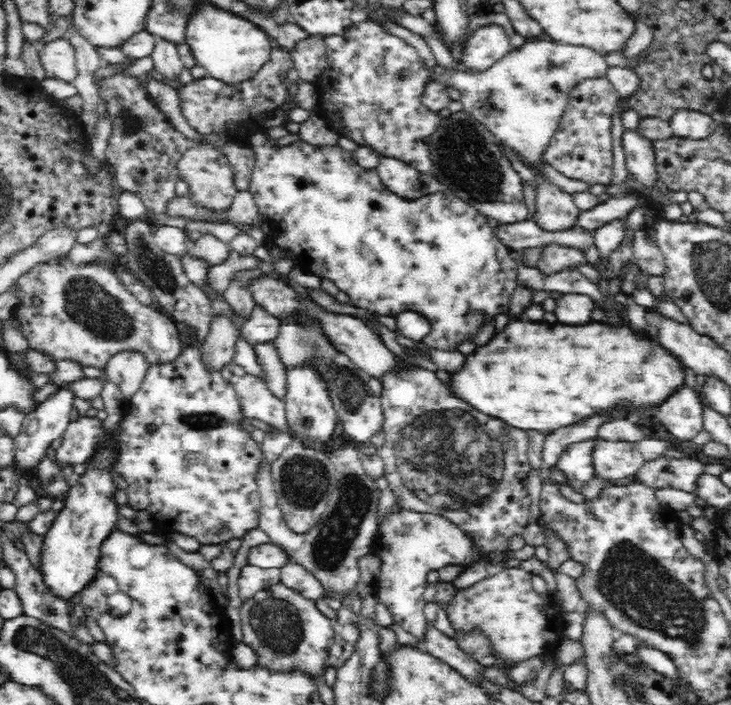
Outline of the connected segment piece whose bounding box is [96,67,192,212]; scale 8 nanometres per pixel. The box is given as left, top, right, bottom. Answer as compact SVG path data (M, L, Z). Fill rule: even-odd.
M129 67L116 70L114 74L96 80L96 84L98 96L103 103L103 117L110 120L110 124L112 124L112 132L108 138L108 148L105 155L106 165L112 174L114 185L120 191L136 193L147 206L148 212L150 210L163 212L164 202L175 195L174 187L179 176L178 162L192 141L174 128L170 118L152 100L146 87L142 86L140 78L129 73Z

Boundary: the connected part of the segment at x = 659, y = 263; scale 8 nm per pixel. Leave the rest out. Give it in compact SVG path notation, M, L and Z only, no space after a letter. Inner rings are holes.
M640 229L635 232L633 243L633 256L637 263L650 276L663 276L666 270L666 258L660 246L654 240L646 237L646 230Z

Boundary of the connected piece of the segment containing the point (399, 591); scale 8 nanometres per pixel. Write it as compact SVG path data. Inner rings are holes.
M398 506L394 512L379 526L377 537L379 546L374 551L381 559L381 573L377 582L379 602L384 603L392 613L394 622L409 632L419 646L426 644L428 628L433 626L426 620L423 593L427 587L427 573L446 565L464 565L472 558L470 539L462 530L442 515L404 510Z

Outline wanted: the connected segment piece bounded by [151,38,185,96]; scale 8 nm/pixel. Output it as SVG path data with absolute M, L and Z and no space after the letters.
M157 38L151 57L153 58L153 68L164 78L165 84L174 88L179 96L183 86L178 76L184 70L185 64L176 50L176 45L168 40Z

